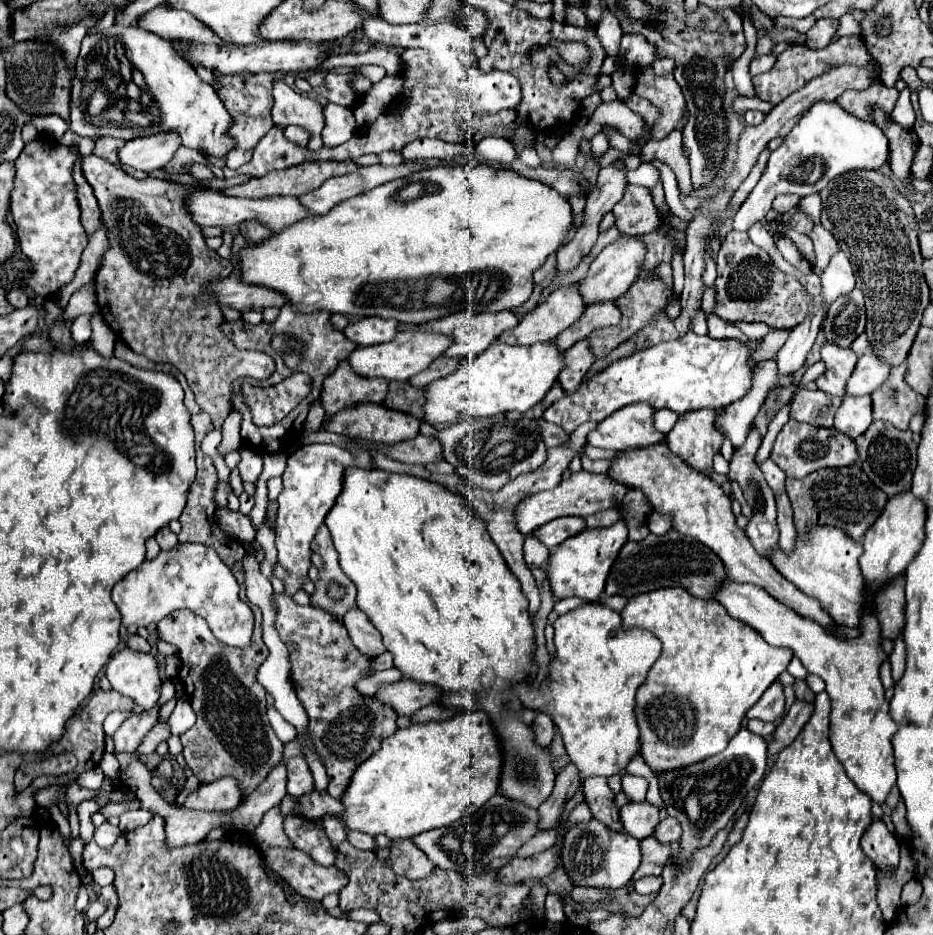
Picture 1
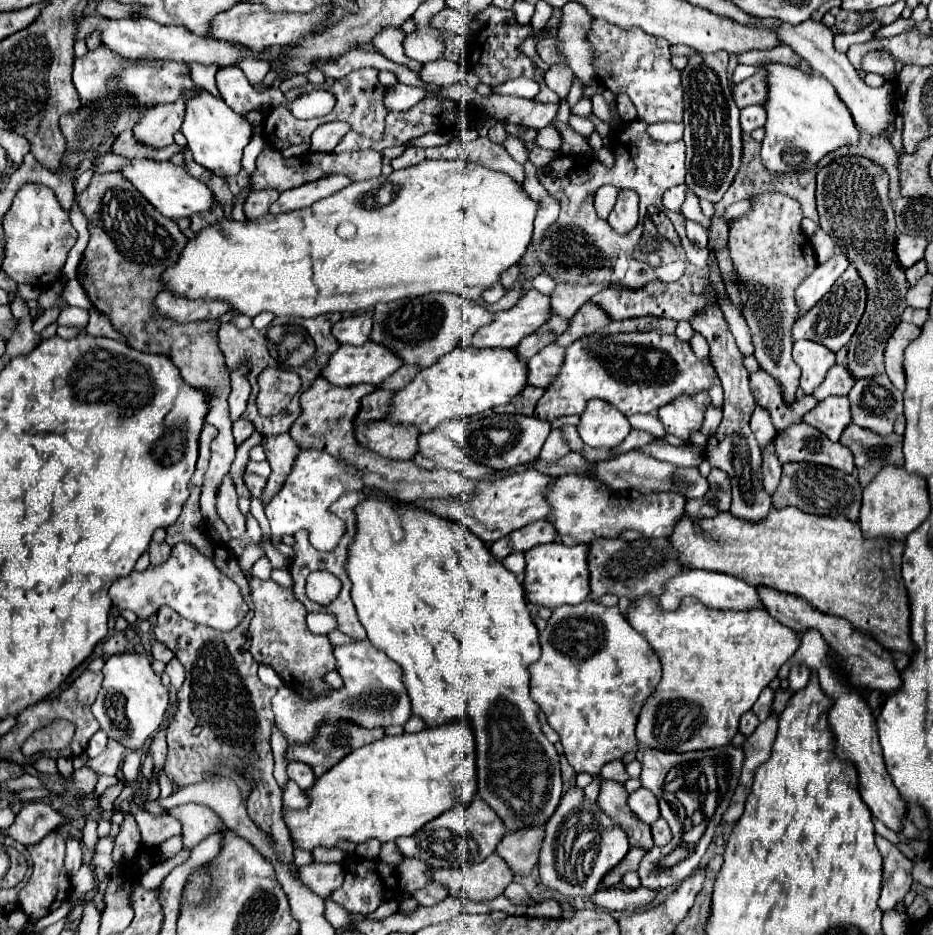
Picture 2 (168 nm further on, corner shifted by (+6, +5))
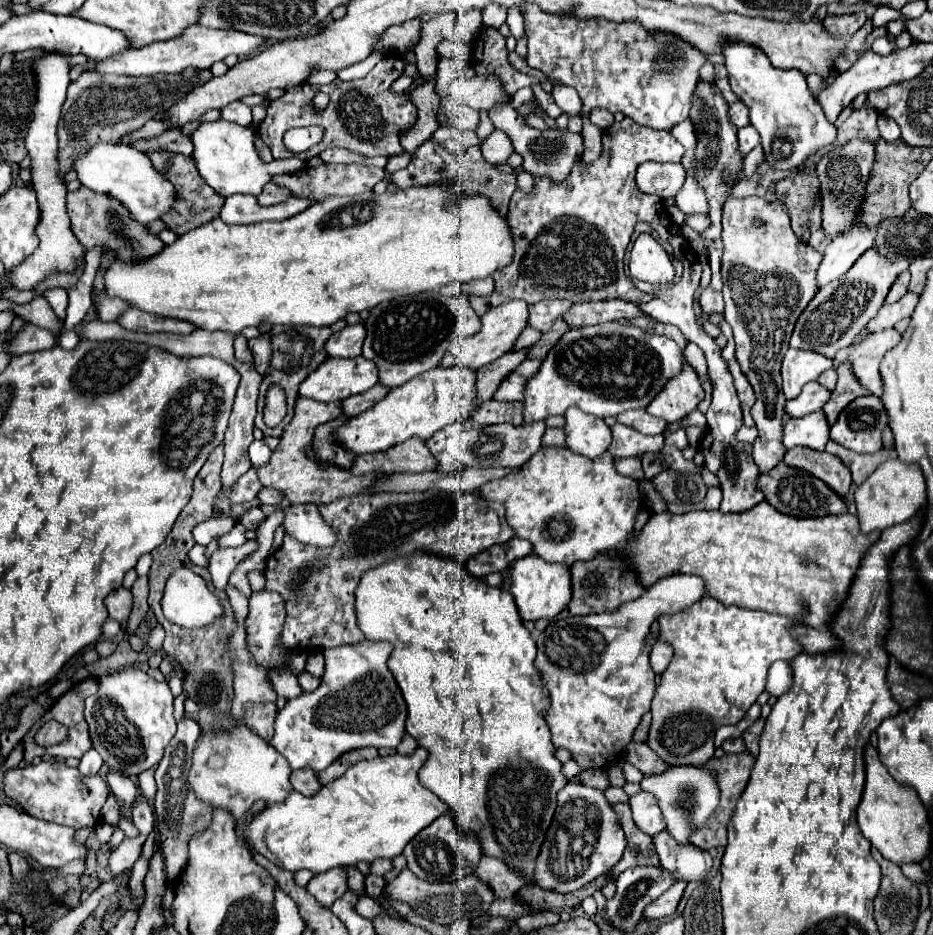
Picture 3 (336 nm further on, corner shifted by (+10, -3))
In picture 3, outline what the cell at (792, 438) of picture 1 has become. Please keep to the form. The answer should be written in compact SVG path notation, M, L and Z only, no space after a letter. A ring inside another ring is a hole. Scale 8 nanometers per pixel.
M793 448L785 454L783 462L793 466L793 468L807 470L815 478L823 480L841 498L845 498L847 492L849 492L849 486L851 486L849 470L833 454L817 452L817 450L811 450L811 448Z

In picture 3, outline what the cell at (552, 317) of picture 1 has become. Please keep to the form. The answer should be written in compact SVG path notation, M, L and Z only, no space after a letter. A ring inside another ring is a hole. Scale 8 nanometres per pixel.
M511 300L507 304L501 304L501 306L485 312L485 316L481 316L481 330L475 332L473 336L467 336L463 340L453 342L447 348L447 354L443 356L441 366L443 368L459 366L459 368L473 368L473 370L477 370L477 368L497 360L497 358L501 358L515 344L517 336L525 328L525 320L527 320L527 304L521 302L521 300Z

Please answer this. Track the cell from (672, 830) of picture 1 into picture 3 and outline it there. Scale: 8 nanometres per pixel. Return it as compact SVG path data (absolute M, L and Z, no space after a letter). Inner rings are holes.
M667 830L657 834L653 840L655 840L655 850L659 854L661 866L667 868L669 872L673 872L673 876L677 880L699 882L699 880L707 878L707 874L713 866L713 858L709 852L693 848L691 844L687 844L687 848L683 848L673 836L669 836Z

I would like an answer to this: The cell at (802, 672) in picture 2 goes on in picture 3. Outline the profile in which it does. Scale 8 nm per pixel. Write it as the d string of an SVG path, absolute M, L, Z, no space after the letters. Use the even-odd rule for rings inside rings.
M775 662L771 668L769 668L769 674L767 674L767 684L765 684L765 692L769 692L771 696L781 696L785 694L793 684L793 674L791 674L791 668L789 668L789 662Z

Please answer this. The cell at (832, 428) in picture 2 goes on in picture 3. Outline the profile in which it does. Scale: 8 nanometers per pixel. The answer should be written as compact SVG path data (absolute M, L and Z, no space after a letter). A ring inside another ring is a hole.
M821 410L801 416L801 418L789 418L783 426L785 450L791 450L795 446L803 446L811 450L825 450L827 440L829 440L829 424Z

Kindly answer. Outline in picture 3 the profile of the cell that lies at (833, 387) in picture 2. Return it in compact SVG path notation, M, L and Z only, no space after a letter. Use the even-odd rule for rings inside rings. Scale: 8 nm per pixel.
M809 382L809 384L803 386L803 390L801 390L801 394L797 398L793 398L793 400L789 400L785 404L785 412L789 416L793 416L793 418L801 418L801 416L805 416L809 412L821 410L825 400L829 400L829 396L831 396L831 392L825 390L821 384Z

